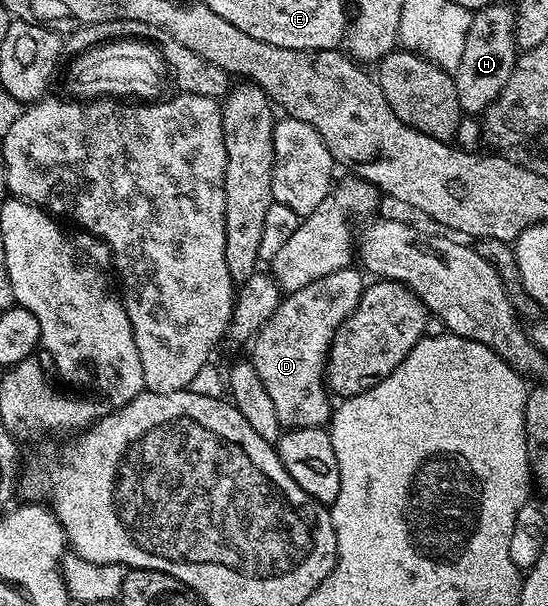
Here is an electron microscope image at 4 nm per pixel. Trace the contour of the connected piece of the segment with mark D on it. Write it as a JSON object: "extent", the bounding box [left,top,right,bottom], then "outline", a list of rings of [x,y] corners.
{"extent":[253,268,364,428],"outline":[[[348,268],[321,276],[321,280],[286,295],[253,339],[257,376],[261,376],[261,384],[265,384],[265,392],[269,392],[284,428],[323,428],[331,421],[333,402],[325,381],[327,353],[341,324],[363,295],[364,275],[356,270]]]}

